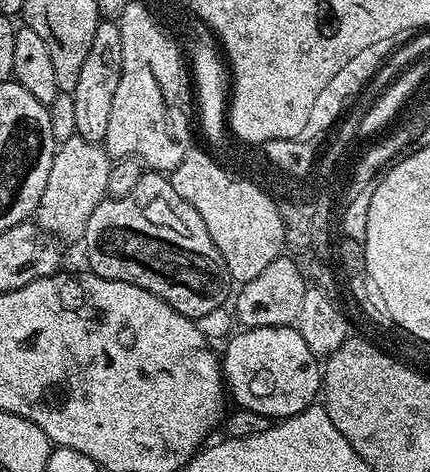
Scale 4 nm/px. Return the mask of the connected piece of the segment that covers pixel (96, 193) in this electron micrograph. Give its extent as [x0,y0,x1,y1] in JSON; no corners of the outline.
[36,137,112,242]

